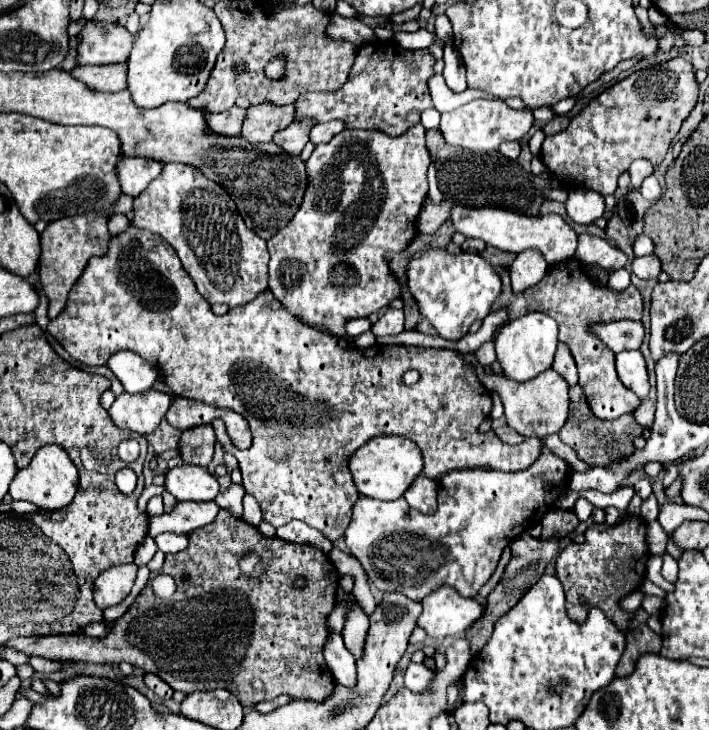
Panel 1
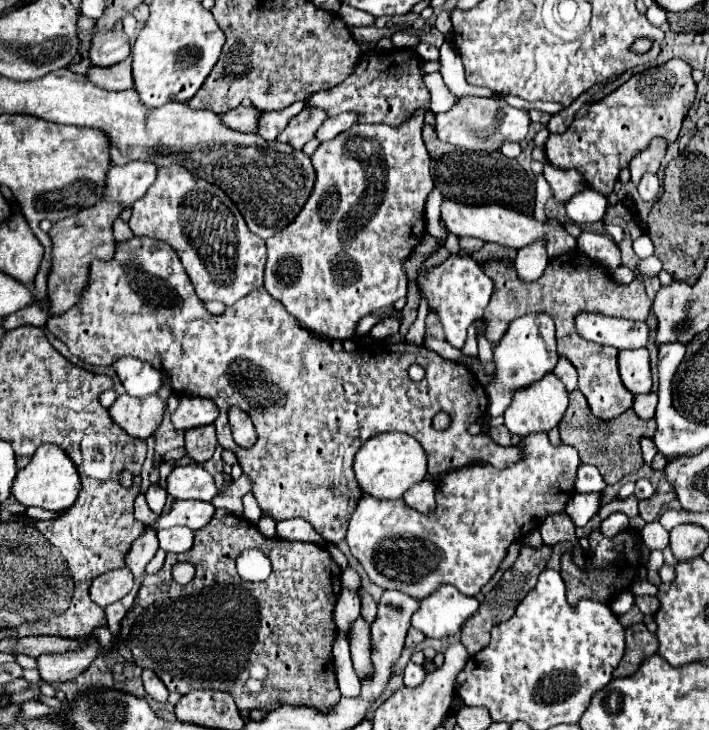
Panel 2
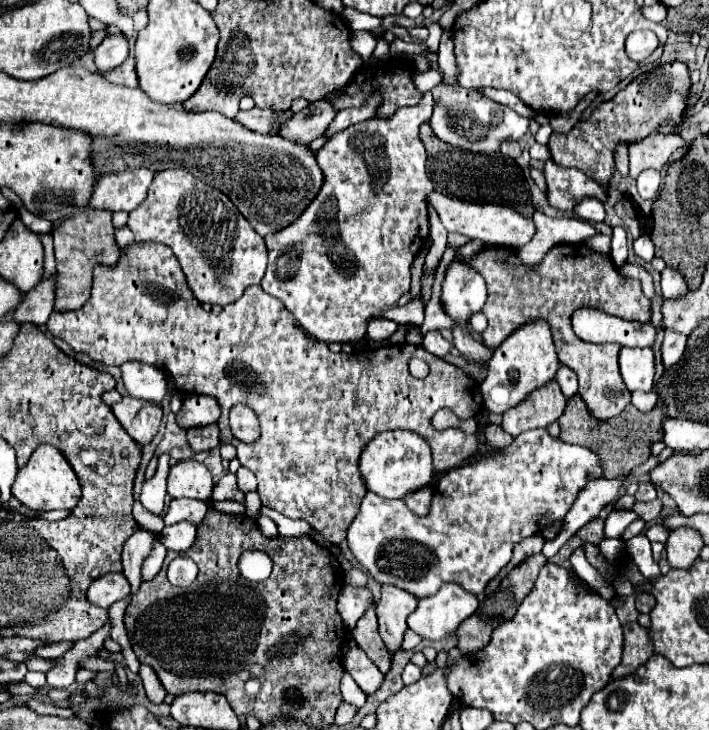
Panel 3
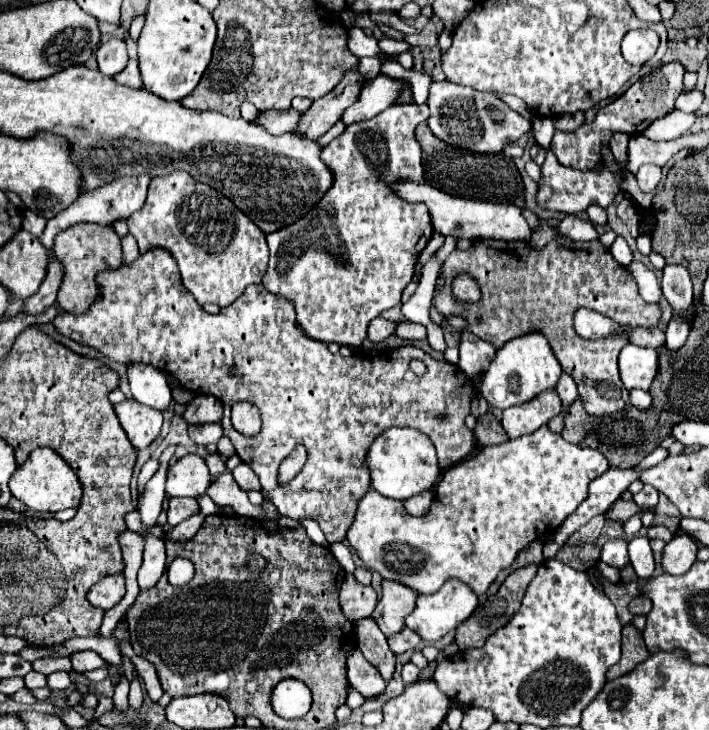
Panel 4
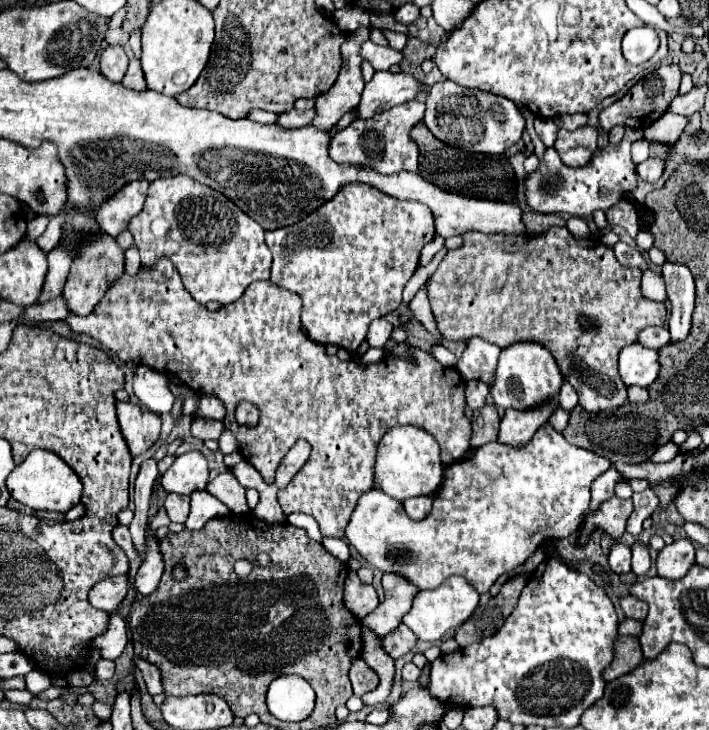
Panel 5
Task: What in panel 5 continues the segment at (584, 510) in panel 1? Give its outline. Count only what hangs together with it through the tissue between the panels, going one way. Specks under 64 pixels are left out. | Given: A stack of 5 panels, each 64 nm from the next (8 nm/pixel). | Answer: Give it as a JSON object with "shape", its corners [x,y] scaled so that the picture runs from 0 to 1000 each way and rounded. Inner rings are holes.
{"shape":[[[942,605],[942,608],[931,611],[931,614],[917,625],[917,633],[942,633],[942,630],[948,630],[953,622],[956,622],[956,611],[948,608],[948,605]],[[860,638],[858,647],[852,647],[846,655],[838,658],[838,663],[835,663],[835,685],[832,685],[829,701],[824,701],[824,710],[832,707],[832,701],[838,701],[841,696],[846,696],[846,690],[852,690],[852,685],[860,685],[866,679],[866,668],[869,668],[869,663],[874,658],[883,658],[883,655],[866,638]]]}

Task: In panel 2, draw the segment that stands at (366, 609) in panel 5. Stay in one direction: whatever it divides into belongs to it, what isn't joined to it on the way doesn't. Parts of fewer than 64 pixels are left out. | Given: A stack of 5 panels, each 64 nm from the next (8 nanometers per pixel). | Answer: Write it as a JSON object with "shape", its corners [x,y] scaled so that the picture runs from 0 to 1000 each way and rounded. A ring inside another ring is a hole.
{"shape":[[[482,808],[477,816],[477,827],[471,833],[471,849],[474,849],[474,860],[477,866],[491,866],[496,849],[502,849],[508,844],[508,819],[505,811],[496,808]]]}

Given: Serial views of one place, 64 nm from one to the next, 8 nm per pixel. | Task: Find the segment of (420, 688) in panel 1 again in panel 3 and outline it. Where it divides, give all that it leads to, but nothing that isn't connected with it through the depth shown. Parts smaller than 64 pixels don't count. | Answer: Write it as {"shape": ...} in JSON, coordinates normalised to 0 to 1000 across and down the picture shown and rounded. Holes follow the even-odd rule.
{"shape":[[[575,907],[573,915],[570,915],[570,921],[567,921],[570,937],[573,937],[573,940],[575,940],[575,937],[584,937],[587,932],[592,932],[592,926],[595,926],[595,918],[592,918],[590,912],[584,912],[581,907]]]}

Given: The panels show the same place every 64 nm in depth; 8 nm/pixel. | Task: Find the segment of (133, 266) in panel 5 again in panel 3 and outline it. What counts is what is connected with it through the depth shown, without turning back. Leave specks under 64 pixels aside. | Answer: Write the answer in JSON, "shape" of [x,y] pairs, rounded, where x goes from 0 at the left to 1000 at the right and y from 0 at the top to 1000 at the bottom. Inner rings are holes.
{"shape":[[[169,310],[169,312],[164,312],[164,332],[166,332],[169,340],[183,337],[183,334],[189,332],[189,323],[186,323],[186,318],[183,318],[181,310]]]}

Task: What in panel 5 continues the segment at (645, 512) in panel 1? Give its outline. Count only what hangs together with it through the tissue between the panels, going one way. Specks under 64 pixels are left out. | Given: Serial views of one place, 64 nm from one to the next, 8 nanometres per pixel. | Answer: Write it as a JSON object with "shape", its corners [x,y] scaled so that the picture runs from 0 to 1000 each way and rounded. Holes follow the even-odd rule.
{"shape":[[[869,679],[860,682],[858,688],[852,688],[846,693],[846,699],[841,699],[835,707],[827,710],[818,742],[827,742],[838,723],[849,723],[866,740],[872,740],[880,732],[880,718],[883,718],[883,712],[891,701],[894,701],[891,685],[877,685],[877,682],[869,682]]]}

